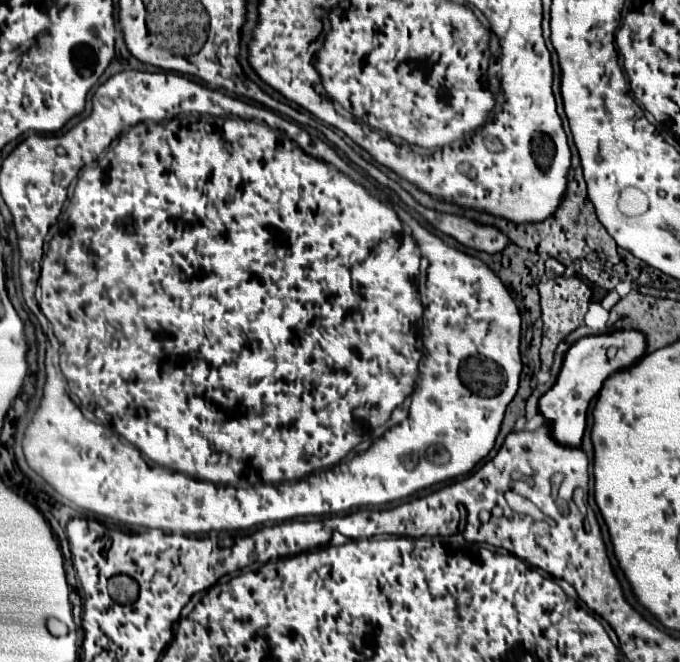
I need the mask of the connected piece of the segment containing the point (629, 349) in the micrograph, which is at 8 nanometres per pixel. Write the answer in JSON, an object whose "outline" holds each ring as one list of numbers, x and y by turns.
{"outline":[[621,329,605,335,589,335,575,341,563,359,563,367,555,385,539,399,539,411,551,425,551,435,563,445,581,445,591,399,601,391,607,377,627,367,633,367,639,359,645,357,645,351,647,339,641,335,641,331,635,329]]}

